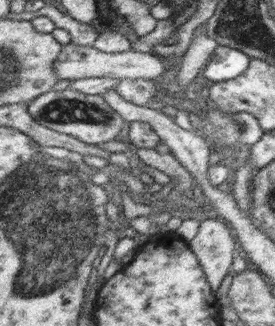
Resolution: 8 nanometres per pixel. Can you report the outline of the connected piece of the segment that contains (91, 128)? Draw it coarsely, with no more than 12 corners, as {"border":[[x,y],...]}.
{"border":[[49,90],[29,103],[35,121],[100,145],[127,123],[100,95]]}

